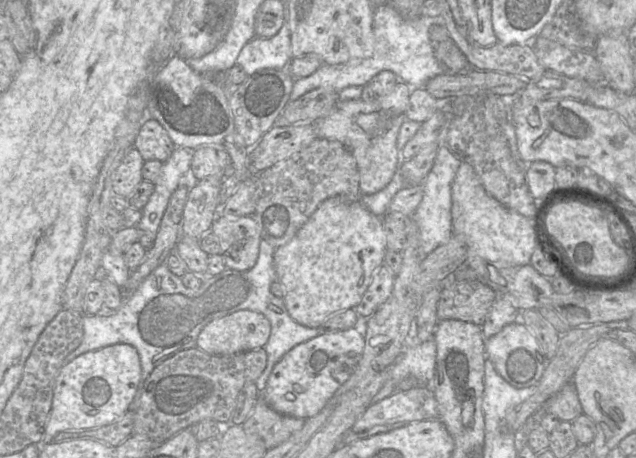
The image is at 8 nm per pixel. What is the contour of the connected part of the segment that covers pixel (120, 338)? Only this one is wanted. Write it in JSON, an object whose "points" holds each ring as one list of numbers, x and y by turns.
{"points":[[261,239,259,256,253,268,247,271,226,268,203,280,201,286,194,290,186,288,181,278,172,273,165,262,162,263,134,292,125,295,125,301,113,316,83,315,82,341,65,358,65,363,86,352,125,343,137,350,141,364,140,381,145,382,162,361,179,351,196,347,197,337,208,323,240,310,251,310,263,314,271,324,271,333,264,346,267,364,255,381,258,391,262,393,273,367,288,351,321,335,320,328,306,327,294,321,288,314,284,301,272,294,271,284,277,280,274,252,275,248]]}

